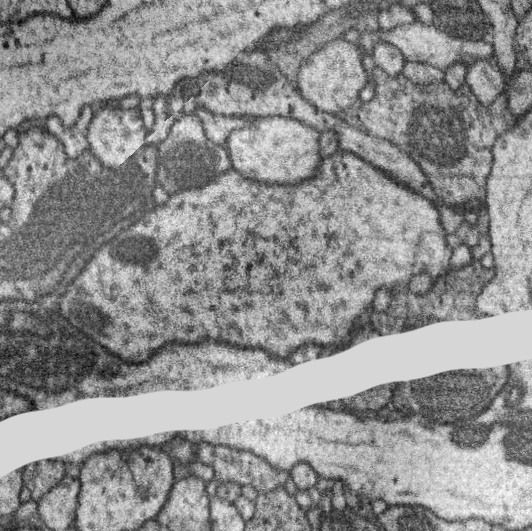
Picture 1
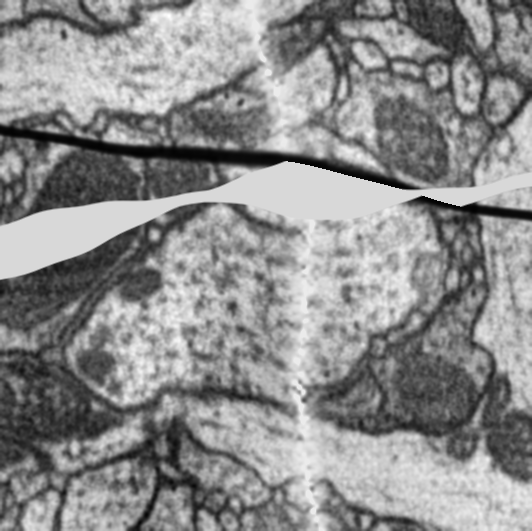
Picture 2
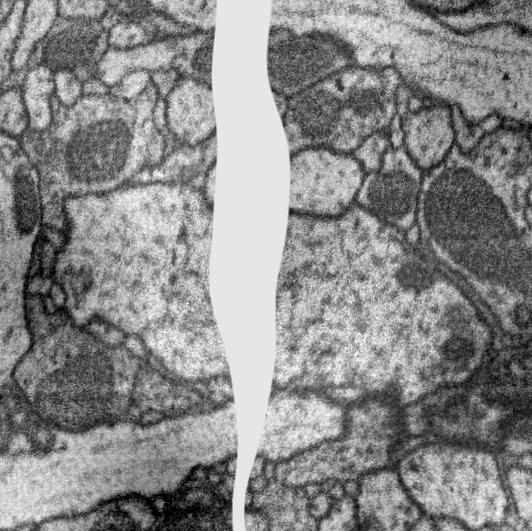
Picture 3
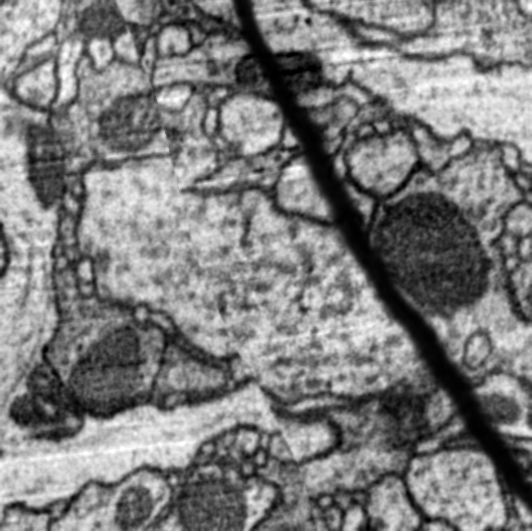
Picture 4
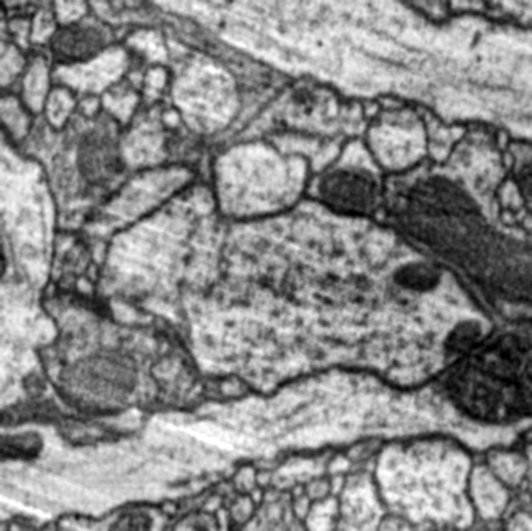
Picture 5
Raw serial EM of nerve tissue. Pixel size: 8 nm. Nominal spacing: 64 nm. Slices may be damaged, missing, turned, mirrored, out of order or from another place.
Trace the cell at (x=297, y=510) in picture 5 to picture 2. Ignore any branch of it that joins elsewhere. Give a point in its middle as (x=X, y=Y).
(x=231, y=522)

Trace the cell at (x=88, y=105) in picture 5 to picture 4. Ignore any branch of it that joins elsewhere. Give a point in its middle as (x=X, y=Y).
(x=98, y=49)

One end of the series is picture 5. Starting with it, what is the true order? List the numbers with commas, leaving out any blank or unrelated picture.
5, 1, 2, 3, 4

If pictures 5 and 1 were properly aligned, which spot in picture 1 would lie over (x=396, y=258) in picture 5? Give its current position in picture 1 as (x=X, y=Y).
(x=145, y=231)

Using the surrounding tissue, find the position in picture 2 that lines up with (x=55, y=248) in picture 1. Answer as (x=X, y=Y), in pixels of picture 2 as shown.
(x=53, y=297)

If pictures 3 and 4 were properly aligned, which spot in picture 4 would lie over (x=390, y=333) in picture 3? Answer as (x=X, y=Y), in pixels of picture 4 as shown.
(x=393, y=336)

